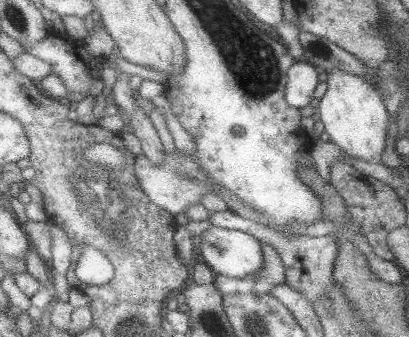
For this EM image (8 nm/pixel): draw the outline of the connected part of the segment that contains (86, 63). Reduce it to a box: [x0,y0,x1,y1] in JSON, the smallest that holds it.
[22,31,107,99]

